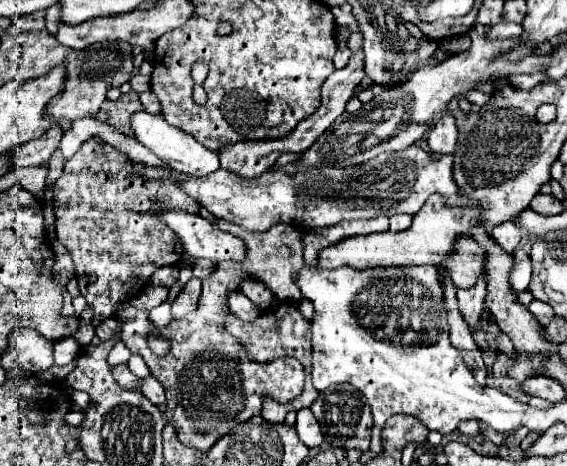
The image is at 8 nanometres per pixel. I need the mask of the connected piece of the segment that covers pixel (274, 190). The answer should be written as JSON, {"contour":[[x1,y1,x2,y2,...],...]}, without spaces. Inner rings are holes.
{"contour":[[410,145,398,153,382,153,374,161,358,167,330,167,322,171,308,169,292,177,282,169,270,169,256,179,244,179,232,171,218,169,206,177,186,175,184,179,178,179,172,169,166,167,152,167,138,161,132,161,132,167,138,175,150,181,168,179,176,183,214,217,240,225,252,233,266,231,280,221,296,227,330,227,352,219,374,219,380,215,392,217,398,213,414,215,434,193,446,197,446,205,466,205,466,197,458,197,458,185,454,185,454,155,440,155,436,159,418,145],[394,177,400,177,400,199,396,193,390,193,392,185,396,183]]}

